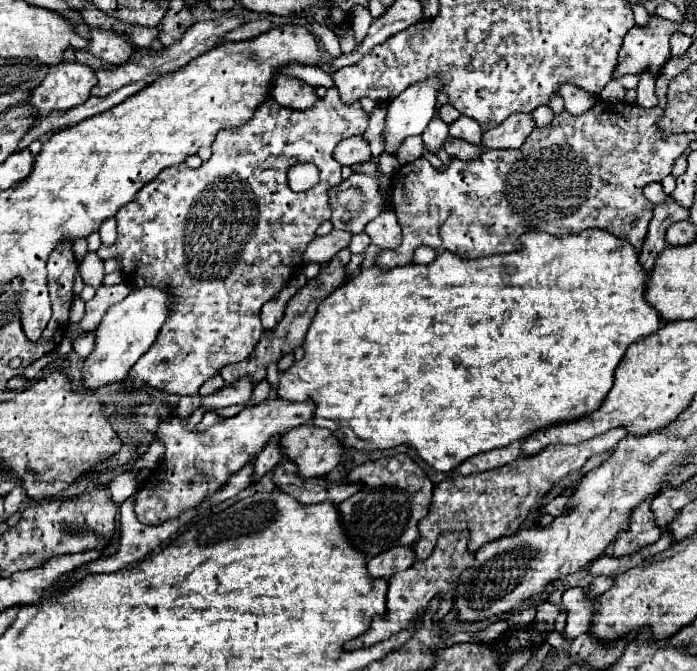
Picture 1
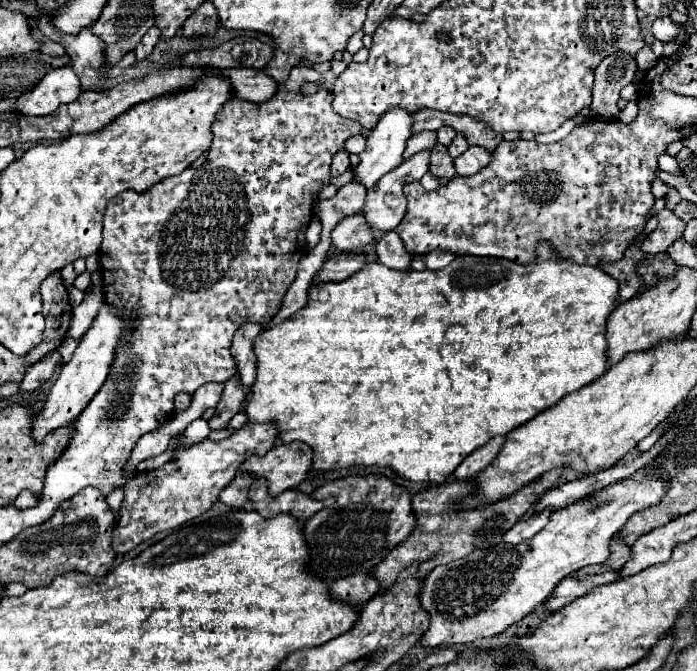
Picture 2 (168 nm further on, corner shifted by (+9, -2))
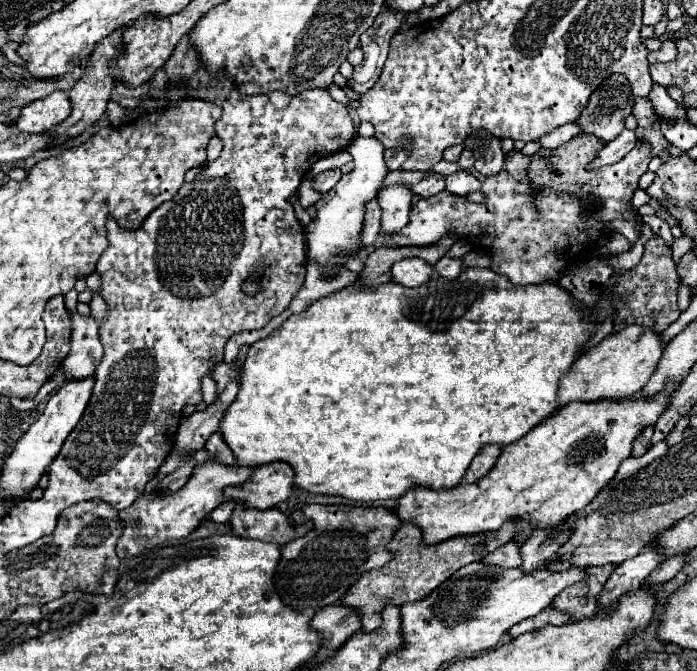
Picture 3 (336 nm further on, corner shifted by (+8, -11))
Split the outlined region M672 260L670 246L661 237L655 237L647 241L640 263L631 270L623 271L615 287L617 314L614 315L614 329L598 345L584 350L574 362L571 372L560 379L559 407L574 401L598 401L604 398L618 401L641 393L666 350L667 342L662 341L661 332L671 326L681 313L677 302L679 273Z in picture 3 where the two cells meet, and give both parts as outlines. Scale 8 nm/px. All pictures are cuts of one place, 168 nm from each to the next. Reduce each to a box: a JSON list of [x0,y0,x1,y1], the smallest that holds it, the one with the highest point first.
[[613,237,681,333],[558,324,667,406]]

